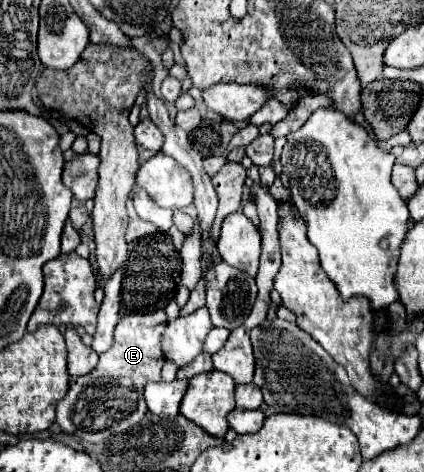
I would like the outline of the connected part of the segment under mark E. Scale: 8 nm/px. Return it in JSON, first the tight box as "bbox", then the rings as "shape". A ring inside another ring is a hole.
{"bbox":[55,310,167,442],"shape":[[[153,310],[145,314],[127,314],[119,318],[115,326],[113,346],[99,354],[99,364],[79,378],[71,378],[71,388],[67,396],[57,404],[55,422],[61,430],[81,442],[103,442],[129,426],[135,426],[145,414],[143,388],[151,380],[161,380],[161,366],[165,362],[161,352],[161,336],[167,326],[165,310]],[[121,382],[131,382],[131,398],[125,398]],[[129,404],[133,406],[129,408]]]}

